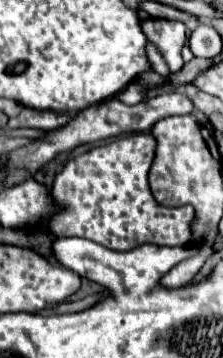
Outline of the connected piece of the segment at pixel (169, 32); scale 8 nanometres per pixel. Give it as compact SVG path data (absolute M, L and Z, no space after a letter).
M147 18L141 22L141 30L147 40L161 52L163 60L169 66L169 72L179 72L185 62L181 60L181 49L186 43L186 27L175 20Z

